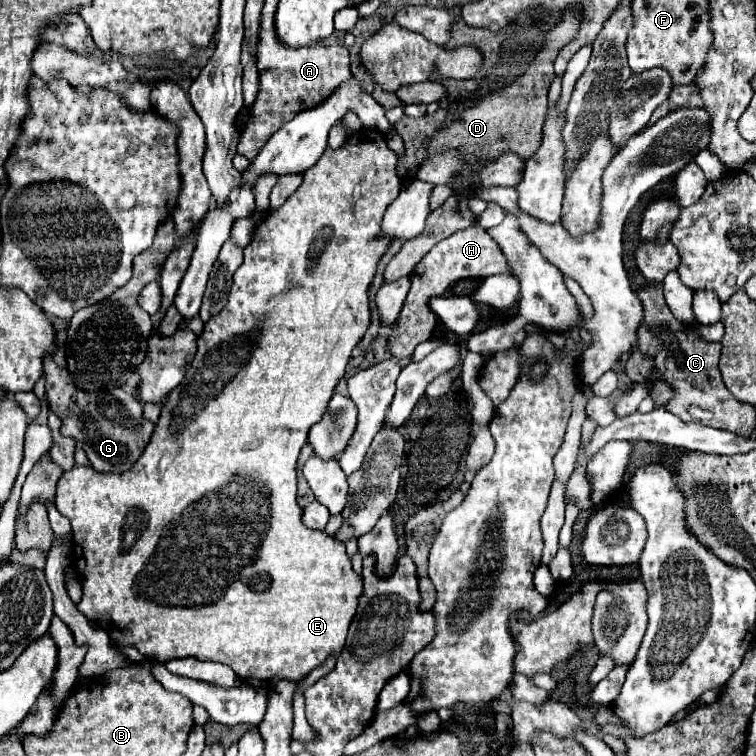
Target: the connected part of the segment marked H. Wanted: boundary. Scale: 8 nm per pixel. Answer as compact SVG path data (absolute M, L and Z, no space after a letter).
M474 224L466 230L458 230L456 234L438 242L414 268L416 278L412 278L412 288L400 312L398 328L392 330L392 336L390 336L392 354L396 358L410 360L414 354L414 348L432 336L436 328L436 316L428 306L430 298L442 296L450 284L462 278L488 278L492 274L500 274L506 270L508 270L506 256L502 254L500 246L490 238L490 234L480 224Z

